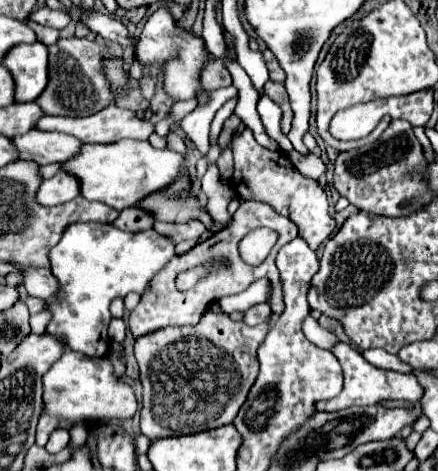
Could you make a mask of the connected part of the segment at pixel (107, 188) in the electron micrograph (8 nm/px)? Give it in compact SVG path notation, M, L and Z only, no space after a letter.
M124 139L110 145L84 145L76 159L64 163L64 171L72 171L80 179L82 197L102 201L116 211L136 205L146 195L170 187L186 167L186 157L170 149L156 149L148 141Z

